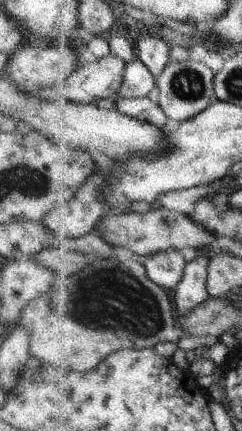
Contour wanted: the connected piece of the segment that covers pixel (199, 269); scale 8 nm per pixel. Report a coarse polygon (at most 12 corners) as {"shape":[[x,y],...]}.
{"shape":[[189,253],[176,288],[176,309],[186,315],[212,296],[209,255]]}

